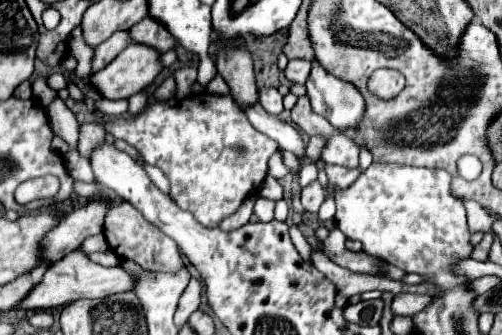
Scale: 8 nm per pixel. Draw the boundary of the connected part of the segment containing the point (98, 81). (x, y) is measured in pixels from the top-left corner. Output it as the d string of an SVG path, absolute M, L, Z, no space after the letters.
M130 43L102 71L92 73L90 87L104 99L128 99L150 85L160 69L158 51L140 43Z

